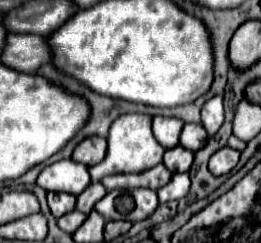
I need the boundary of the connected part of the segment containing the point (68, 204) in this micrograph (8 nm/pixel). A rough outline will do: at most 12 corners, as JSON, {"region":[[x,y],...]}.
{"region":[[47,193],[51,213],[59,219],[75,209],[71,193]]}

